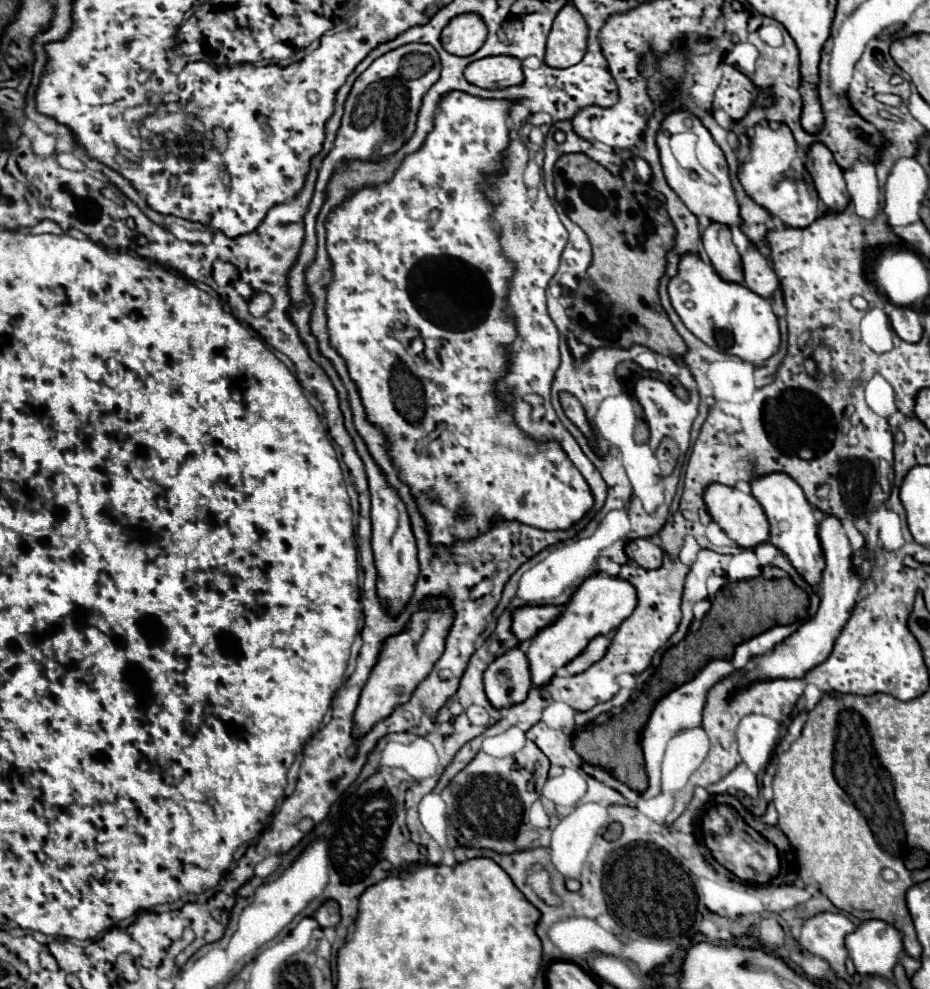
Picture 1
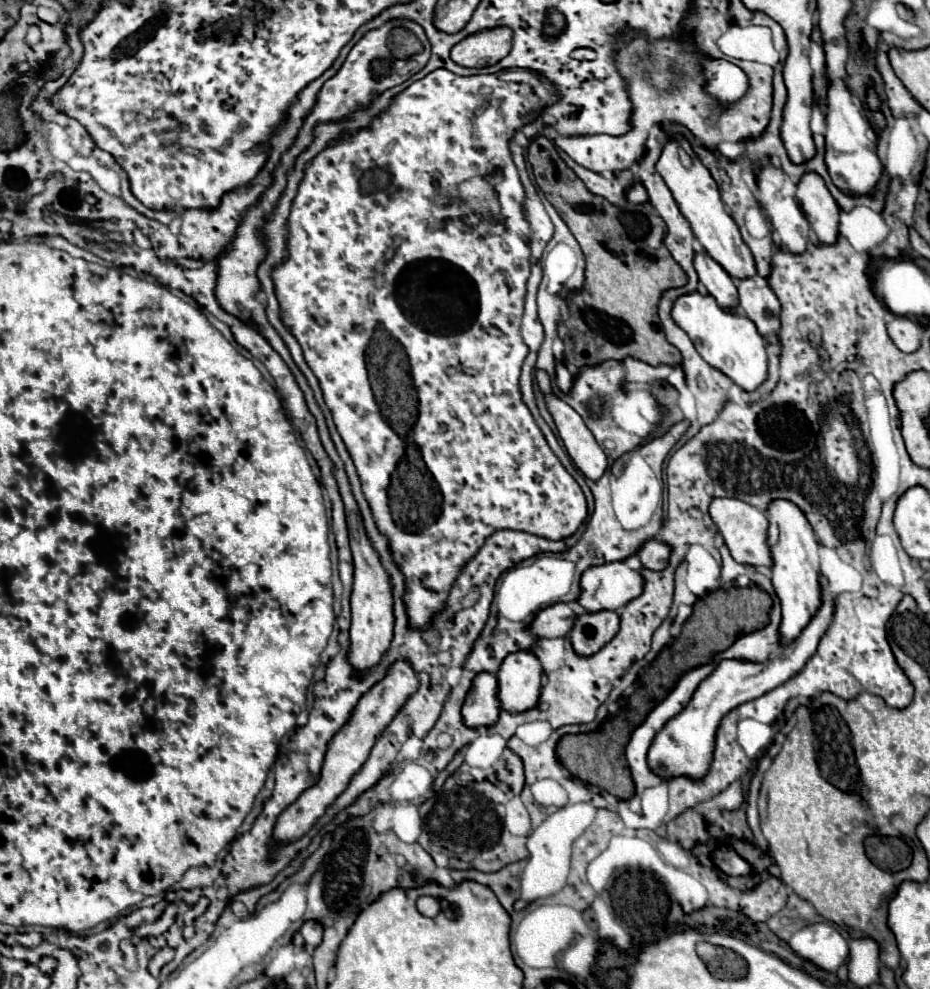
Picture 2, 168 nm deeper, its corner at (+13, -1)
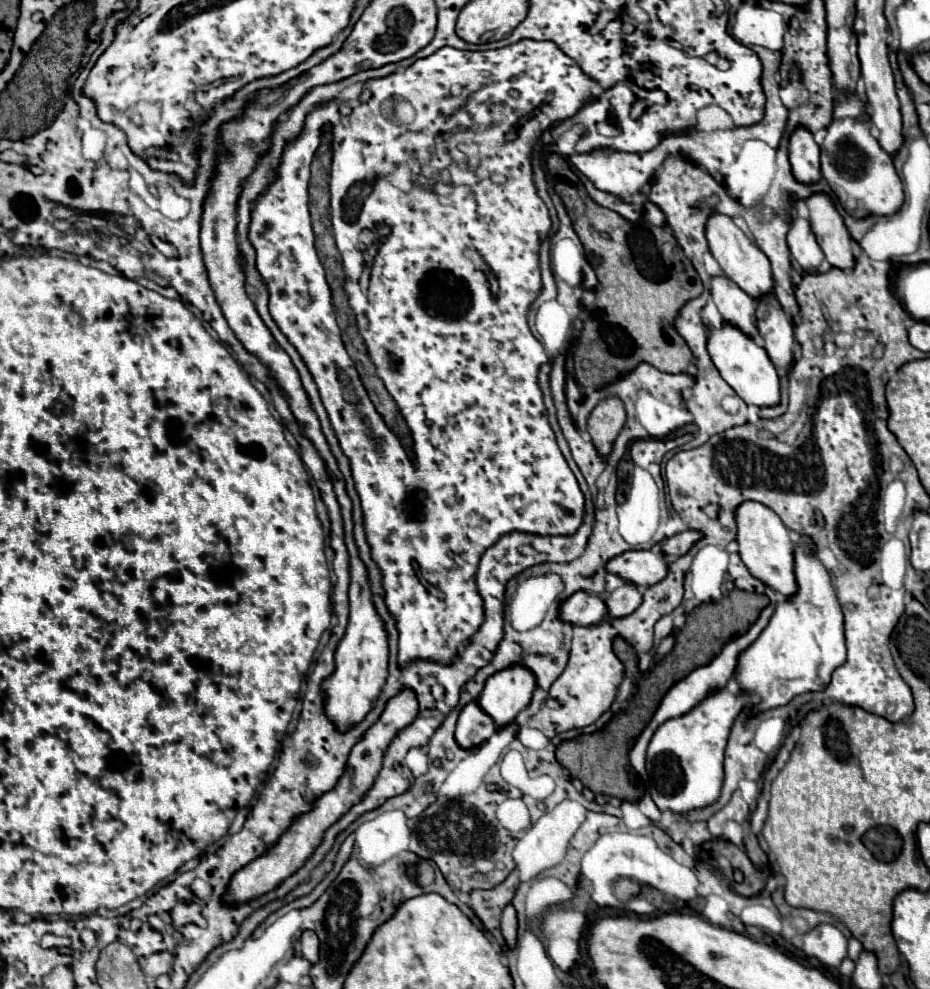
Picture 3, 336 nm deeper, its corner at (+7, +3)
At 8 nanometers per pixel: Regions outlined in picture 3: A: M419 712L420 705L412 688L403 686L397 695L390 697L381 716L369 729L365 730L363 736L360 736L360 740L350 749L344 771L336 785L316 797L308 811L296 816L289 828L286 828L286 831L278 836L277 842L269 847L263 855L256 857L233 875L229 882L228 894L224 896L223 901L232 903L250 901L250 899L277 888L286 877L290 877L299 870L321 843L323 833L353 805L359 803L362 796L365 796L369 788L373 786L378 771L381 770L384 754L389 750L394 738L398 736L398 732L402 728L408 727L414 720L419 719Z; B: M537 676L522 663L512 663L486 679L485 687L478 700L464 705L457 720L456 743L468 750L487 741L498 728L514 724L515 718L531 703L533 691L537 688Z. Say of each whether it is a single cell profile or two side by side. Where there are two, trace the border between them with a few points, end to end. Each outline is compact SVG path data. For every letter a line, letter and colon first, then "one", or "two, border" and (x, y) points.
A: one
B: two, border (478, 700), (478, 706), (492, 719), (497, 728)

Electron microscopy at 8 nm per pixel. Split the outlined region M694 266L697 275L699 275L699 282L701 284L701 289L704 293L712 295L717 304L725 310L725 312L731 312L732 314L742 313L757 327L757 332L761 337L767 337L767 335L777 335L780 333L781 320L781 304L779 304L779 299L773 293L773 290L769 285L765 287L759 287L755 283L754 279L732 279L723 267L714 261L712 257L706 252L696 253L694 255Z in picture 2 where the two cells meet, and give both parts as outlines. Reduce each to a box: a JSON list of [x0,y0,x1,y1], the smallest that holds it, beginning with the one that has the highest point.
[[694,252,739,314],[736,279,781,337]]

